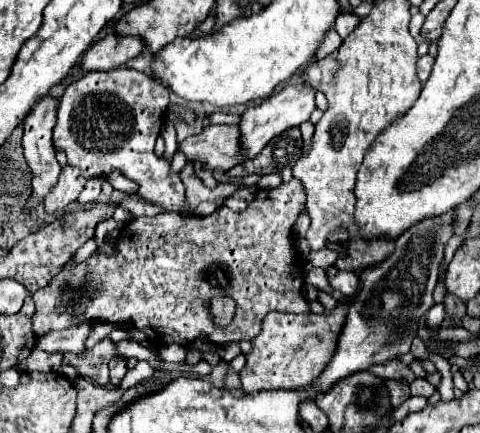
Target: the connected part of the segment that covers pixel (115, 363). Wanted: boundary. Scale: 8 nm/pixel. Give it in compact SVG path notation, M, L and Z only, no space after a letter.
M111 359L109 371L111 371L111 385L117 387L121 383L121 379L125 377L125 373L127 373L127 365L125 365L123 359Z

